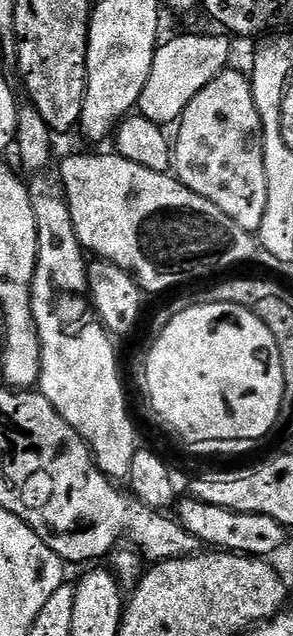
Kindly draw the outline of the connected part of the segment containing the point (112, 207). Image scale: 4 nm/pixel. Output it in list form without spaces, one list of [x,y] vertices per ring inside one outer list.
[[[119,154],[69,155],[61,163],[59,182],[64,190],[65,200],[69,203],[71,221],[75,225],[75,233],[79,237],[81,246],[85,248],[86,252],[93,254],[94,251],[97,254],[94,256],[100,260],[114,263],[117,267],[128,271],[146,292],[165,291],[168,287],[175,286],[176,283],[187,282],[188,279],[201,279],[204,275],[215,274],[216,271],[225,271],[228,267],[235,266],[236,263],[247,262],[256,251],[259,251],[258,240],[250,232],[239,229],[239,225],[235,225],[235,221],[231,221],[231,217],[227,217],[227,213],[223,213],[223,209],[219,209],[219,205],[211,205],[211,201],[207,201],[207,197],[199,197],[199,193],[187,189],[172,174],[155,169],[145,169],[143,165],[135,165],[135,161],[127,161]]]

